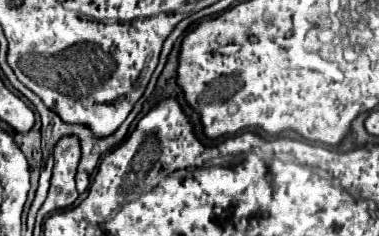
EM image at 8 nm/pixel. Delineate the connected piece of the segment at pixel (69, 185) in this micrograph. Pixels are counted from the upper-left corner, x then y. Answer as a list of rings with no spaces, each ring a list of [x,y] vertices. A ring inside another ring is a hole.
[[[75,135],[61,137],[53,147],[53,157],[55,157],[55,167],[51,177],[51,189],[43,207],[39,209],[41,219],[45,219],[49,213],[57,209],[71,207],[79,197],[75,189],[75,173],[81,159],[79,139]]]

